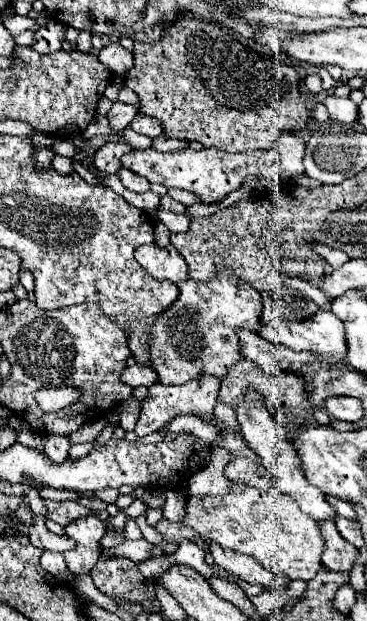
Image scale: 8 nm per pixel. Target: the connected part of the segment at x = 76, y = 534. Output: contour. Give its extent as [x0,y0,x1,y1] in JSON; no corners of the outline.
[65,517,105,577]

